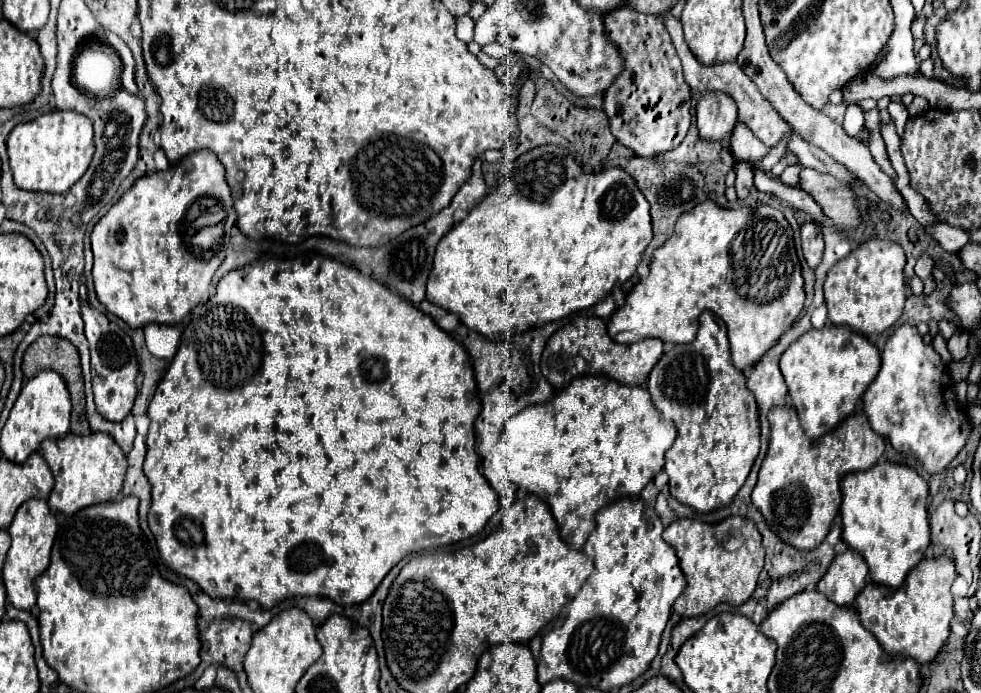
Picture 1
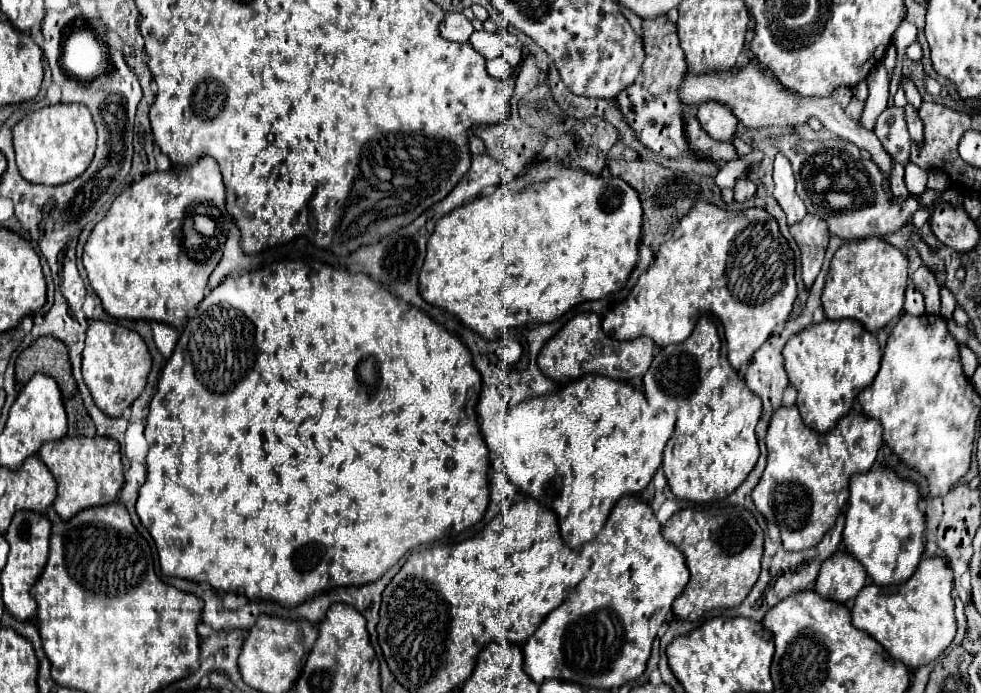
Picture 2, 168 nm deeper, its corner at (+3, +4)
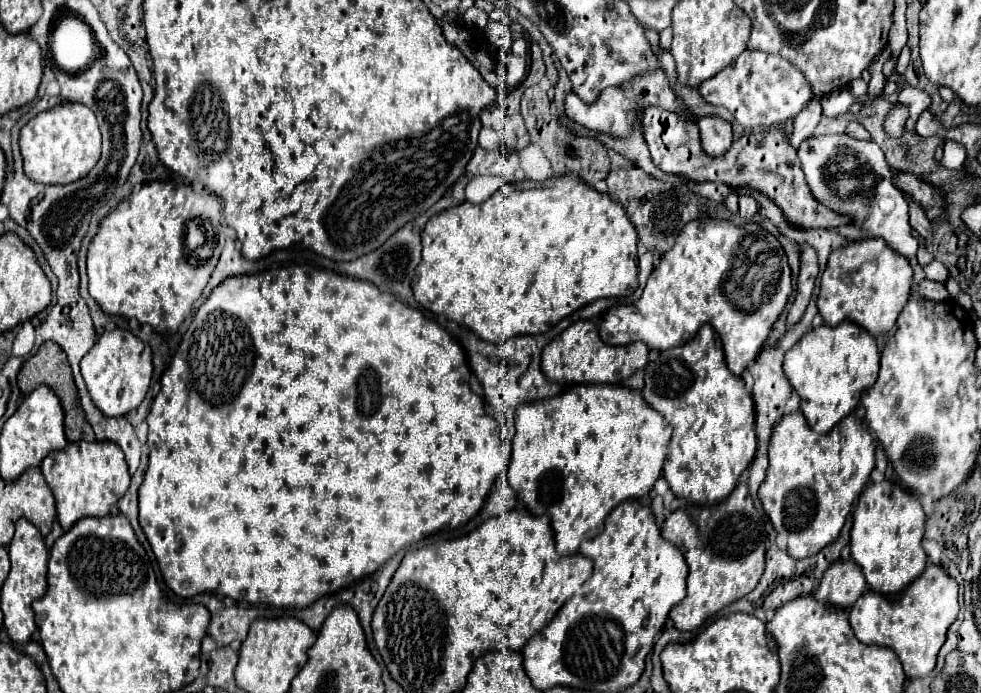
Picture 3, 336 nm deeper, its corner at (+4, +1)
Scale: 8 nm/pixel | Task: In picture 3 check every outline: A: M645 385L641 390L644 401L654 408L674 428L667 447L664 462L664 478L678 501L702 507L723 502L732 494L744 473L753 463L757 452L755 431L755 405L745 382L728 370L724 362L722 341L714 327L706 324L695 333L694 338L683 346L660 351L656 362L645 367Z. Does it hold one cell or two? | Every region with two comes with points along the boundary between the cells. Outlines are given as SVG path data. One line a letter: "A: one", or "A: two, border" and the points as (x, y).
A: one

